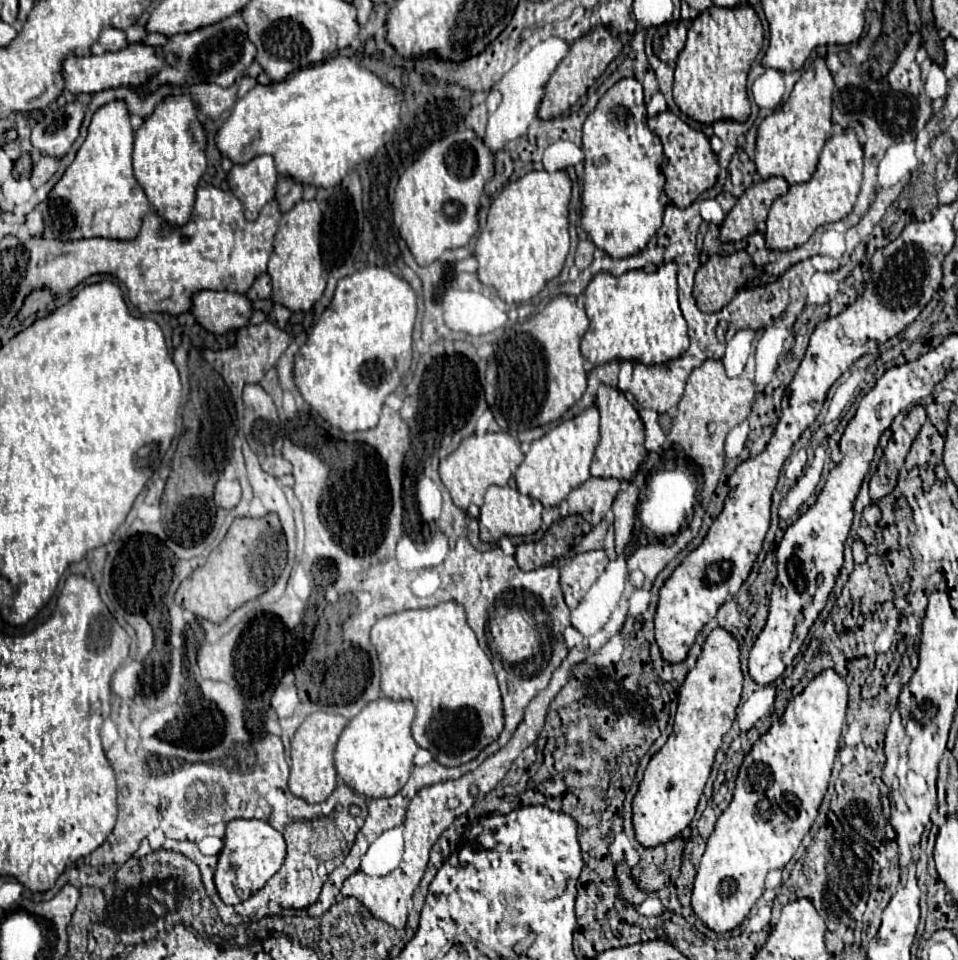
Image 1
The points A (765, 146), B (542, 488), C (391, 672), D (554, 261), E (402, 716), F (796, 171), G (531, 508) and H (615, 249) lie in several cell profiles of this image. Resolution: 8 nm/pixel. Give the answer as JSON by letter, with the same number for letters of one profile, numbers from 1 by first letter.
{"A":1,"B":2,"C":3,"D":4,"E":5,"F":1,"G":6,"H":7}

